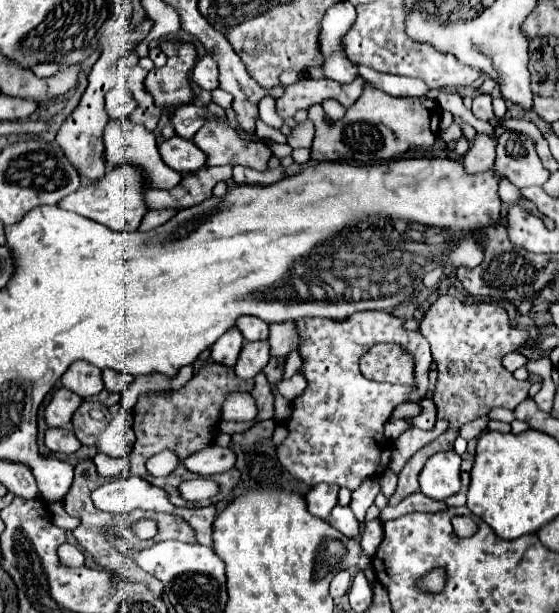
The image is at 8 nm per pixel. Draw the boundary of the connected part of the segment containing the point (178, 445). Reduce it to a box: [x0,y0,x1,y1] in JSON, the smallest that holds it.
[129,364,255,507]

